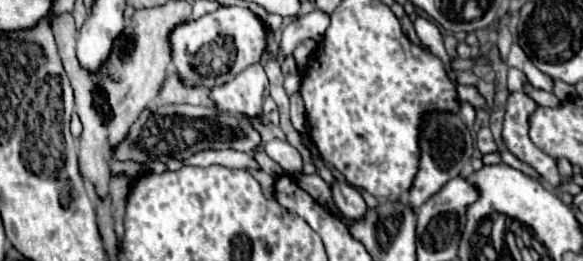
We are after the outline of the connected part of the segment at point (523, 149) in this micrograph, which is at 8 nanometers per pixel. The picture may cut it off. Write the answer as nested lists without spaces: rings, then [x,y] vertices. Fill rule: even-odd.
[[[522,91],[510,93],[506,115],[504,115],[502,137],[510,153],[514,153],[520,161],[532,165],[544,177],[546,183],[550,183],[552,187],[558,187],[560,173],[556,169],[556,161],[544,151],[540,151],[528,137],[528,119],[534,109],[536,109],[536,103],[526,93]]]

